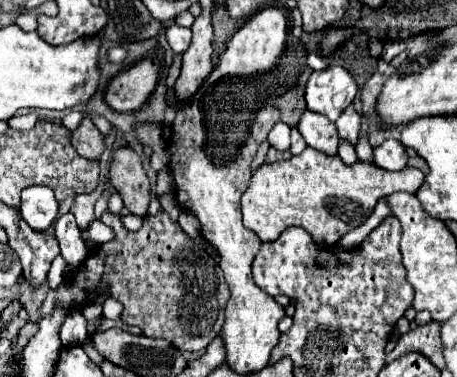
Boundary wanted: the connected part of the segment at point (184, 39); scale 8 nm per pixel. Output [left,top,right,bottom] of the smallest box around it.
[165,26,191,52]

